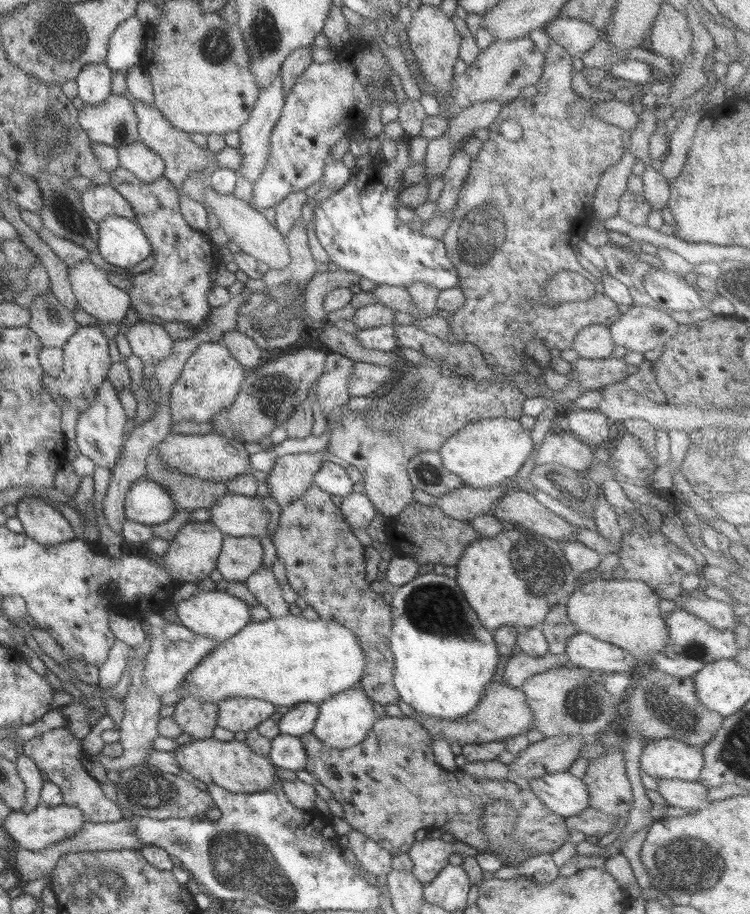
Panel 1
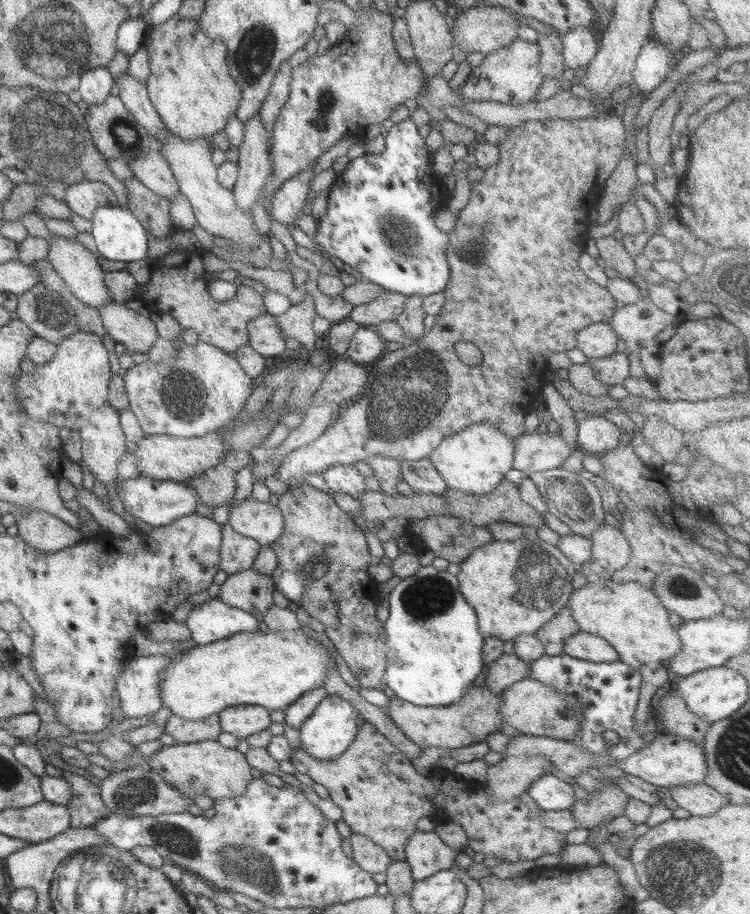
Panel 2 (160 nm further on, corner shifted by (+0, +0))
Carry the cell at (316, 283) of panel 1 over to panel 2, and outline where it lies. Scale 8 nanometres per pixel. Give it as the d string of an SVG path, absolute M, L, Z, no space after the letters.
M308 287L305 288L305 292L305 299L300 304L291 305L284 314L273 317L284 339L296 338L306 350L314 351L318 338L312 326L315 315L314 299Z

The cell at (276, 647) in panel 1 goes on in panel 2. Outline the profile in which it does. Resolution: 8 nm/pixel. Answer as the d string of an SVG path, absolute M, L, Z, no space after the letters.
M269 628L256 632L240 632L230 638L207 645L196 645L185 653L171 658L161 670L159 693L164 708L170 708L184 721L202 721L221 710L238 705L262 706L270 711L285 710L301 694L323 687L325 676L336 669L335 659L328 649L312 635L302 630L274 631Z

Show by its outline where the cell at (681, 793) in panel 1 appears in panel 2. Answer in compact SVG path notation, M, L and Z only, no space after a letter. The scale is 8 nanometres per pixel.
M706 783L670 786L664 790L667 796L672 797L680 808L688 810L691 816L712 816L729 803L728 798Z

